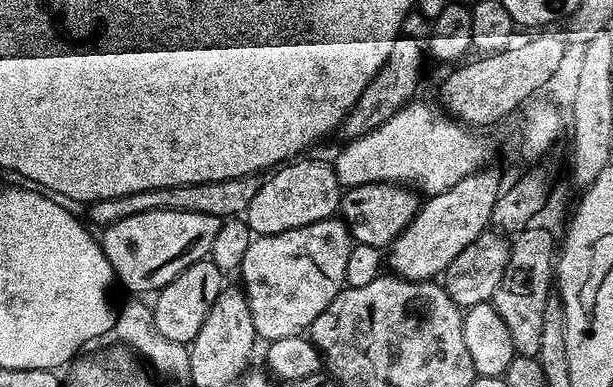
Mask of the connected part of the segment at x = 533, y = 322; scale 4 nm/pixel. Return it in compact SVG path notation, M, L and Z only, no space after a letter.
M528 226L510 240L508 266L504 270L504 278L500 278L500 286L494 291L493 305L504 318L504 326L508 326L508 334L512 334L514 351L519 356L537 356L540 350L540 329L544 322L544 302L548 302L548 294L552 291L552 281L556 276L556 236L546 228Z

